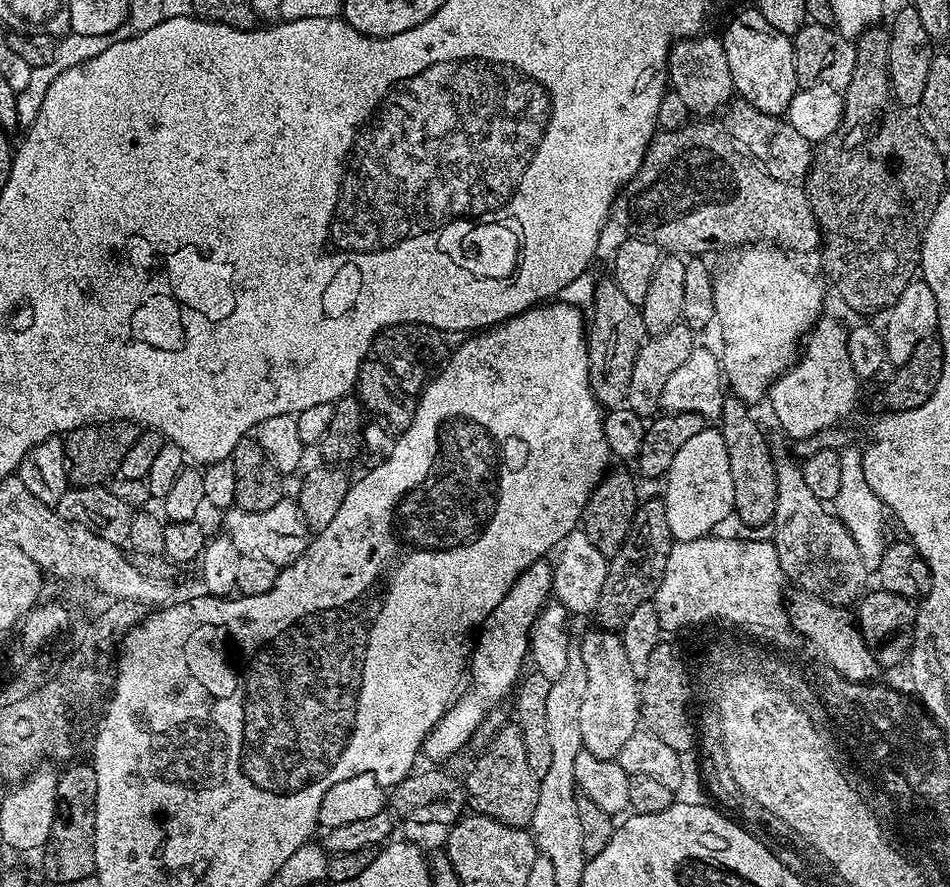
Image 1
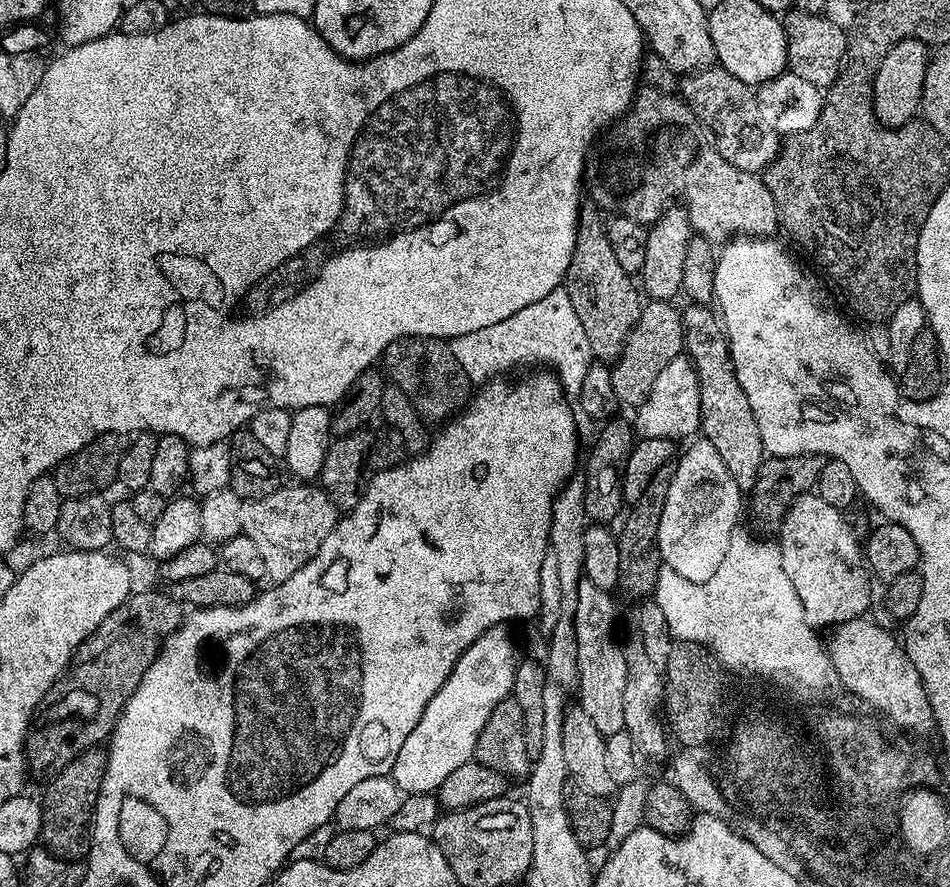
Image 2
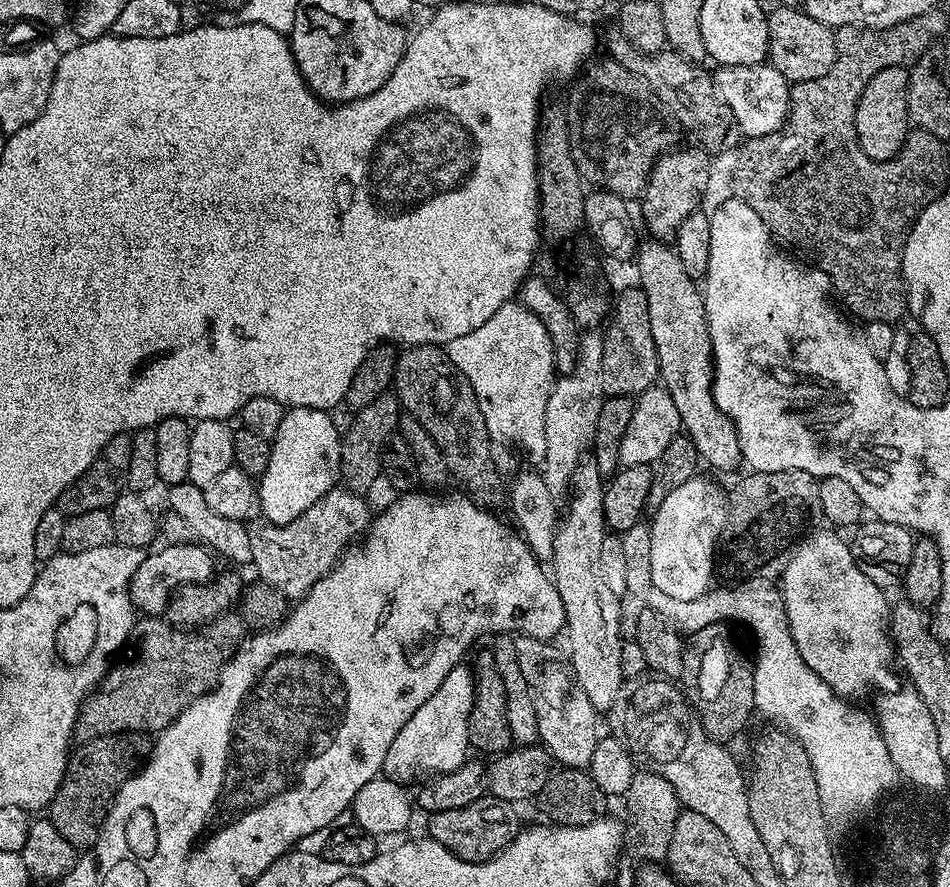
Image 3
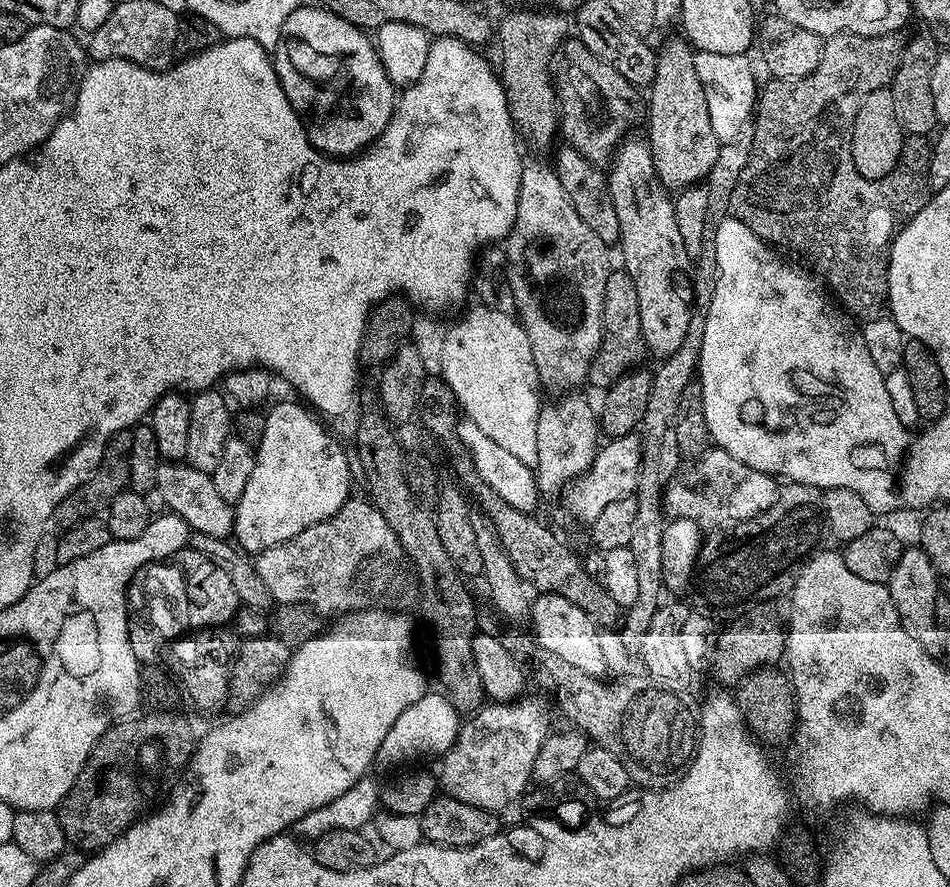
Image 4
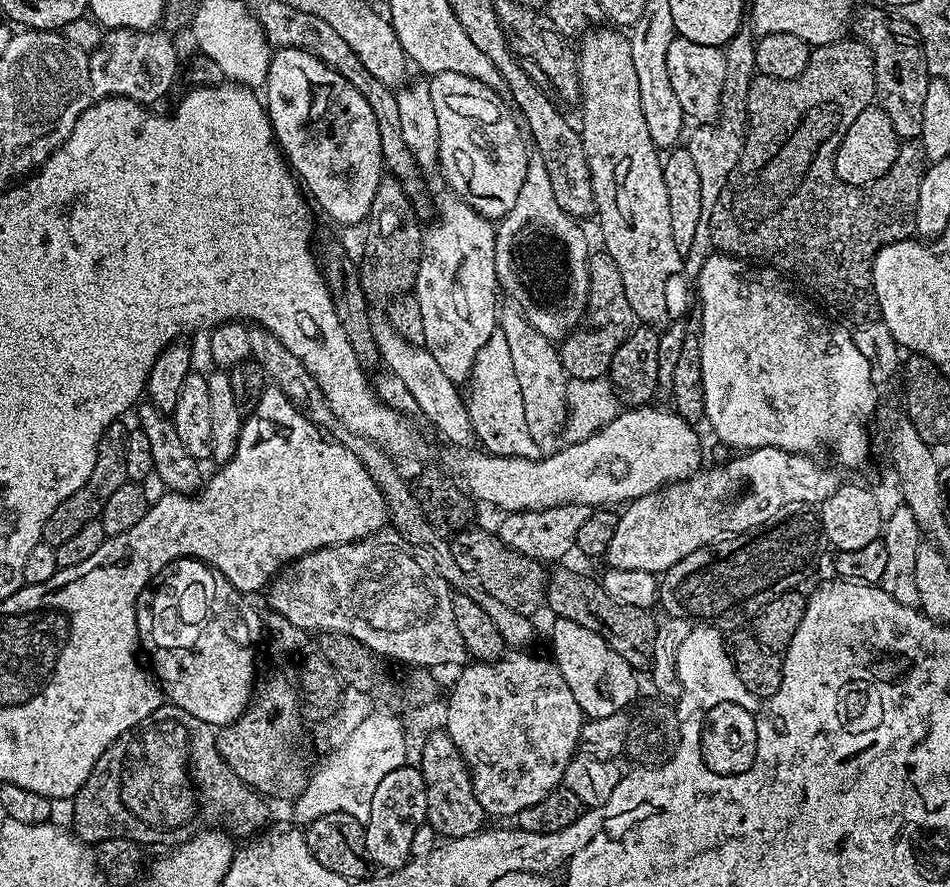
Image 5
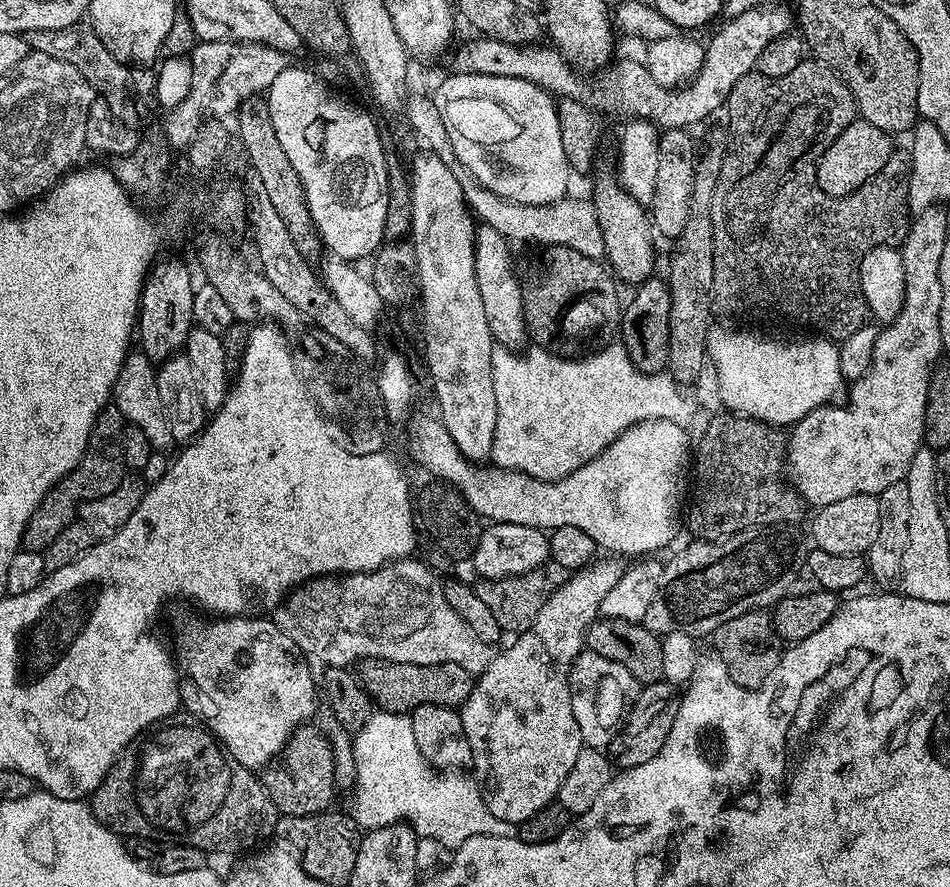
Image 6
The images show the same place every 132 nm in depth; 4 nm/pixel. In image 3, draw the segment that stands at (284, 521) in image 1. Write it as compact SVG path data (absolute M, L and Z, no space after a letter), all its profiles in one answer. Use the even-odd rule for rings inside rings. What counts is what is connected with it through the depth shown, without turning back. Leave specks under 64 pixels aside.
M337 486L322 498L318 498L318 502L314 502L314 506L310 506L310 510L298 514L298 518L294 518L294 522L285 524L259 522L260 524L256 525L253 523L249 527L248 533L252 547L251 567L254 569L255 575L261 577L263 572L321 572L322 575L326 575L336 565L336 561L340 559L345 549L355 541L352 539L355 536L356 539L363 537L367 532L370 511L368 512L368 504L364 500L367 499L363 495L350 492L343 486Z

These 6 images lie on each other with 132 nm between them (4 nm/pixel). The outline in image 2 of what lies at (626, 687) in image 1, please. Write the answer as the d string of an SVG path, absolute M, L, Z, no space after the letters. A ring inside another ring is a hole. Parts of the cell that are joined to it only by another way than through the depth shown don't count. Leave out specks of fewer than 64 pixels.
M586 578L581 579L578 586L578 606L574 614L574 630L578 638L578 707L594 722L602 735L607 738L615 732L625 731L623 722L623 698L626 687L626 658L623 657L621 637L616 637L616 604L612 601L611 591L594 586Z

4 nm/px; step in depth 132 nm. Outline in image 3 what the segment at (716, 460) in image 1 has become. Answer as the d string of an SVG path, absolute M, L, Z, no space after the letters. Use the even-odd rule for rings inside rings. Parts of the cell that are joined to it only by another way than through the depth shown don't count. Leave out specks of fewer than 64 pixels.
M697 474L675 487L663 499L659 510L653 513L649 527L652 587L678 601L693 601L709 591L721 530L728 520L725 489L702 476Z

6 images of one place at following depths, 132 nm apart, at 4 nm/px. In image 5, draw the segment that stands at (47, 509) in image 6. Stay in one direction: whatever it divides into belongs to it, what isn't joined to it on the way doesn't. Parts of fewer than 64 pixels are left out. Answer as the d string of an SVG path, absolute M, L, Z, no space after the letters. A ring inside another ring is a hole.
M116 426L109 428L100 439L98 458L94 462L94 474L90 474L90 478L86 478L86 486L82 486L82 490L74 490L74 494L70 494L70 498L66 498L66 502L62 502L62 506L58 506L58 510L54 510L54 514L50 514L50 518L46 518L43 543L48 544L51 548L56 549L58 546L62 546L62 542L67 542L71 536L78 534L78 530L82 530L82 526L99 520L102 506L106 506L110 494L114 494L114 490L118 490L118 486L129 483L126 474L126 450L124 449L126 436L123 431L120 433L118 429L119 427Z

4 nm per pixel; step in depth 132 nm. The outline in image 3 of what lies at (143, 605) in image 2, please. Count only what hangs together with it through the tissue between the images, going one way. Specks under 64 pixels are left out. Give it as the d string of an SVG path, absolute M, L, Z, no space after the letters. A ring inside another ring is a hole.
M236 610L226 611L192 631L177 630L168 622L159 624L156 618L140 619L133 623L130 633L134 644L136 640L136 649L132 652L133 660L128 660L125 664L113 663L95 691L86 697L76 719L74 736L77 741L93 740L119 732L159 734L187 704L212 691L220 679L220 669L236 655L246 639L244 618Z

